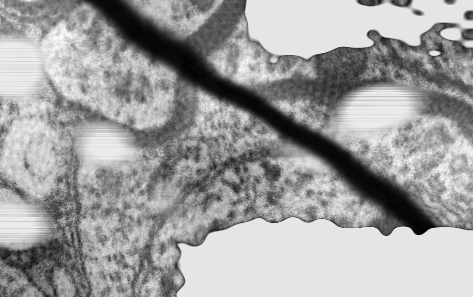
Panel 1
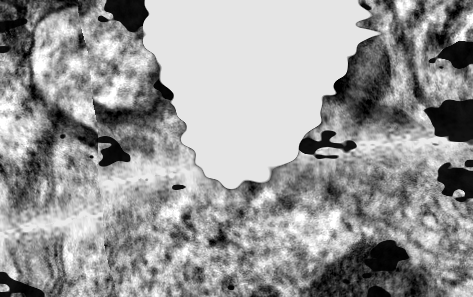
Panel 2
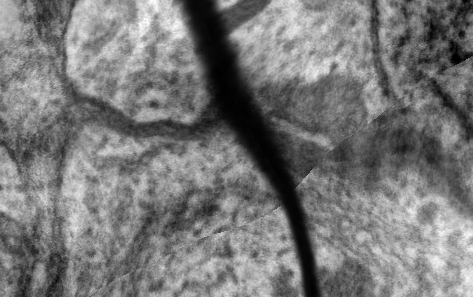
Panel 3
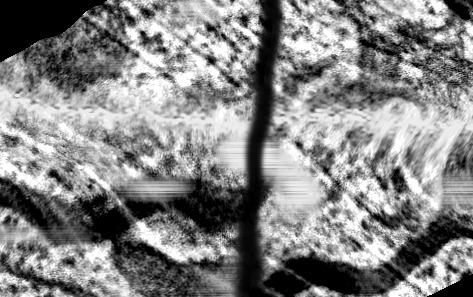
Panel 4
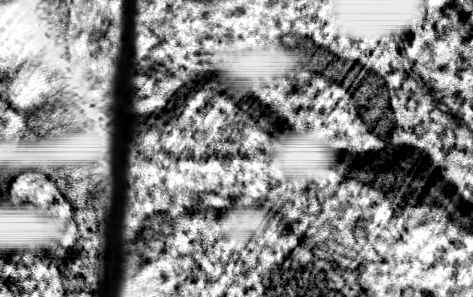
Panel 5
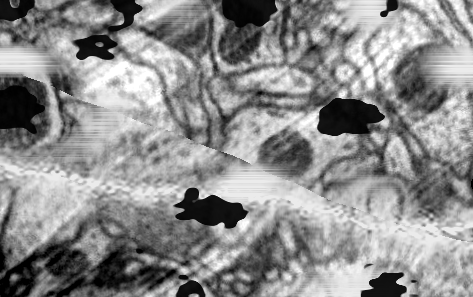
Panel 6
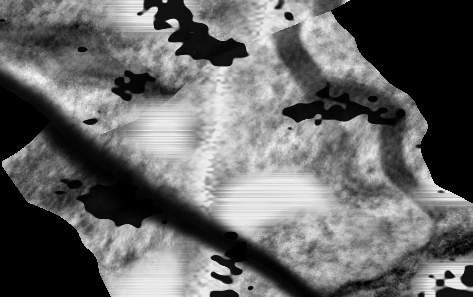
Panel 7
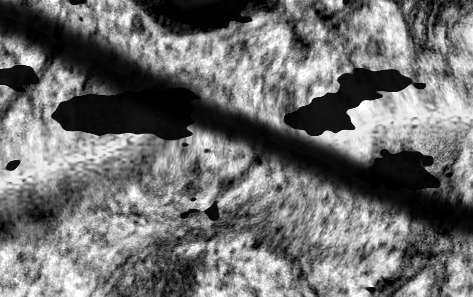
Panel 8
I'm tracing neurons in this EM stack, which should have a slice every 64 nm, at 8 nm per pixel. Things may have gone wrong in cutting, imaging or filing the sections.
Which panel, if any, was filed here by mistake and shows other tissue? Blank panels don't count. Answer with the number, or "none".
6

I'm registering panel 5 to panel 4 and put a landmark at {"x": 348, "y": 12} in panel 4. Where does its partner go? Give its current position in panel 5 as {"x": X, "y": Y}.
{"x": 96, "y": 218}

